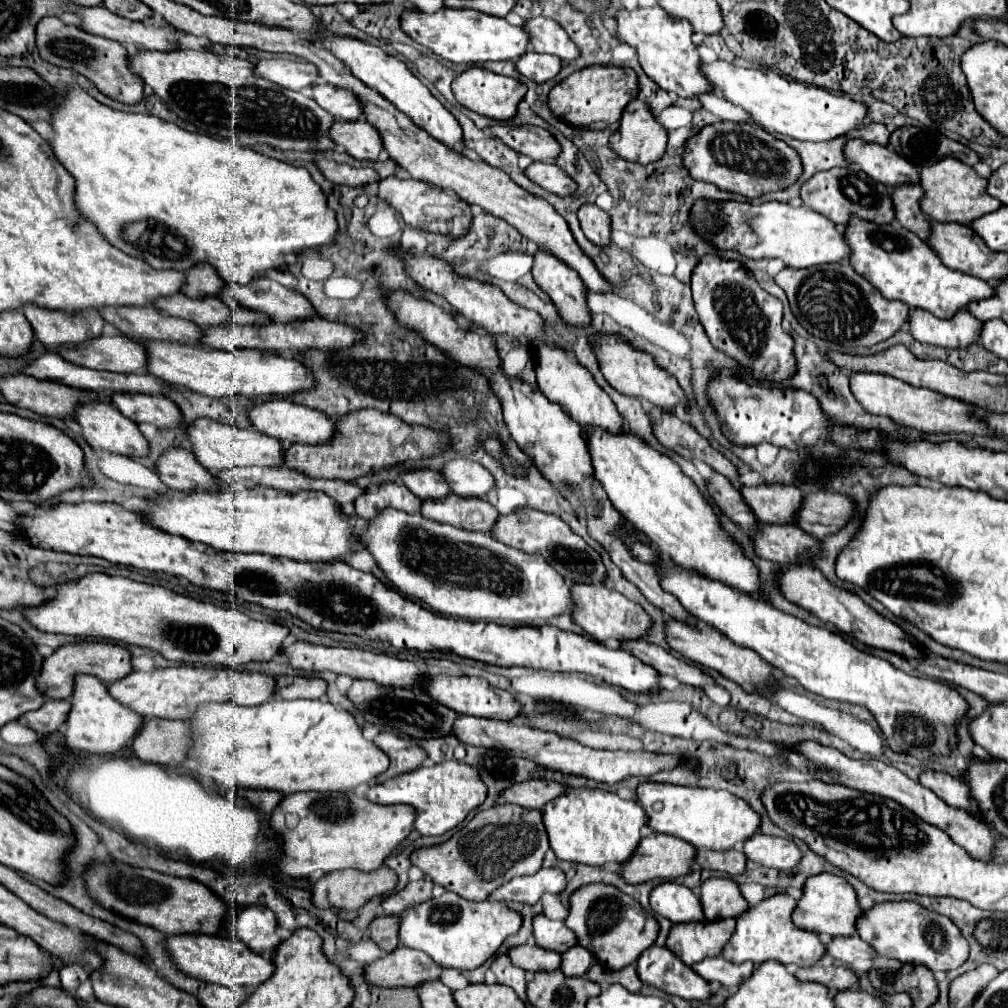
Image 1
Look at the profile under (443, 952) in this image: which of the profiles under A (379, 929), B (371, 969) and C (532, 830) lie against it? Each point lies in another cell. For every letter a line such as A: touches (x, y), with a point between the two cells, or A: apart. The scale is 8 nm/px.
A: touches (397, 930)
B: touches (424, 953)
C: touches (464, 898)

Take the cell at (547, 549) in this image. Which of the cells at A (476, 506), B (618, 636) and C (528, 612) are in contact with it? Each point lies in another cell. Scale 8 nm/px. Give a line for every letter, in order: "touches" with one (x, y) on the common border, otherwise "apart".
A: touches (496, 523)
B: touches (588, 584)
C: touches (533, 554)

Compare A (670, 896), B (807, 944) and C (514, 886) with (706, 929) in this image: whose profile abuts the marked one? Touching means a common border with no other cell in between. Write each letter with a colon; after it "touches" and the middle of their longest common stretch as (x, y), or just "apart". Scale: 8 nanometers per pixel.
A: touches (688, 922)
B: touches (729, 937)
C: apart

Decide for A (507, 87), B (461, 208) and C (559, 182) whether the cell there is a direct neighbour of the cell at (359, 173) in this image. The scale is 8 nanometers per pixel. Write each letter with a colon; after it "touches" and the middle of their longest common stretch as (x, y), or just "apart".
A: apart
B: touches (384, 177)
C: apart

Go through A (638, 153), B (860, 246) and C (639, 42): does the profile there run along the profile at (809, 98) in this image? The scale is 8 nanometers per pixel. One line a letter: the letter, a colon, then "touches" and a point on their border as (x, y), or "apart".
A: apart
B: apart
C: touches (706, 78)

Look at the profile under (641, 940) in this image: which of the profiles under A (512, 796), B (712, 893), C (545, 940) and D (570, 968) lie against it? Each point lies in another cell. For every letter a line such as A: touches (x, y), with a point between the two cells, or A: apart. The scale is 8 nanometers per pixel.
A: apart
B: apart
C: touches (571, 930)
D: touches (586, 949)

